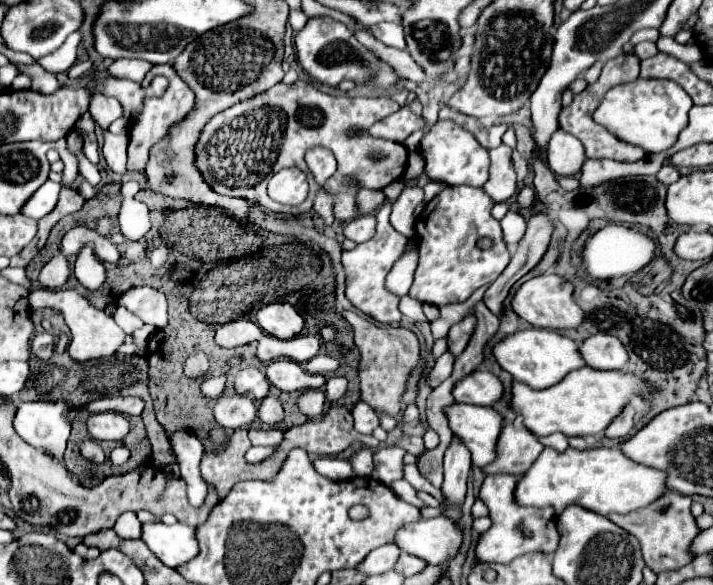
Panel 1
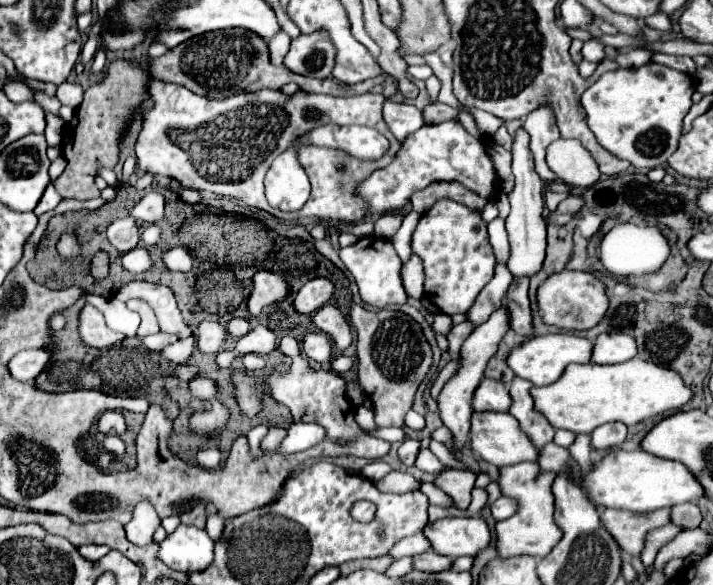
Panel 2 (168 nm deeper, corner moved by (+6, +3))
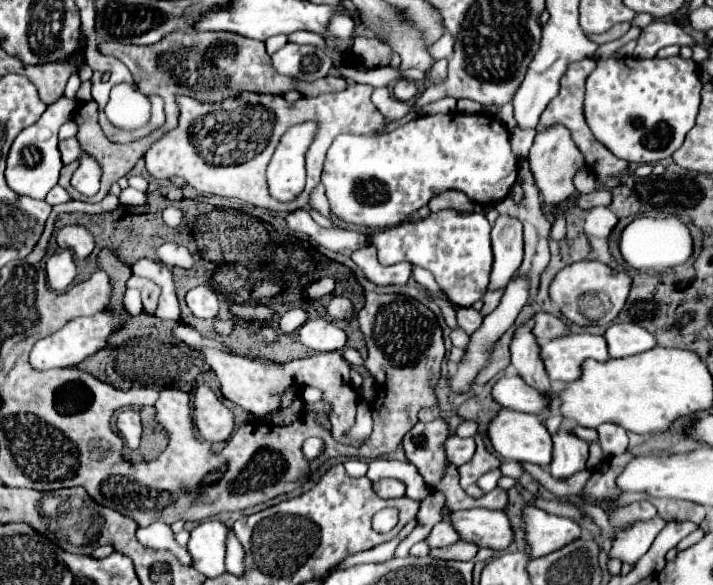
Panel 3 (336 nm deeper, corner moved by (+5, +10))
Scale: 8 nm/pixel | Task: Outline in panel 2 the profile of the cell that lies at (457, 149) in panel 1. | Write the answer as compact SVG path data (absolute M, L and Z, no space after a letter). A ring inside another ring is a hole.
M457 120L425 124L401 142L401 150L387 168L375 170L359 182L355 194L367 202L367 214L383 216L403 210L413 192L427 188L431 182L459 182L481 198L491 200L497 194L497 174L493 158L485 152L485 140L481 140L481 136L471 136Z

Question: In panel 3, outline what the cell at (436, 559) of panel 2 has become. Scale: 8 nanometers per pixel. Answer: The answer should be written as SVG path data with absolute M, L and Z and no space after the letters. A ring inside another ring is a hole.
M458 541L450 547L444 547L444 549L432 549L430 555L436 557L436 559L458 559L458 561L470 561L474 557L474 553L478 551L478 547L474 543L464 543L464 541Z

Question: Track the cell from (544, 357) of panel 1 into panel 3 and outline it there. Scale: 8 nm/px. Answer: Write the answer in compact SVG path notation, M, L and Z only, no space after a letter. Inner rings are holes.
M564 333L548 343L540 343L540 357L552 381L574 381L580 375L580 363L588 357L608 359L604 337L588 333Z

